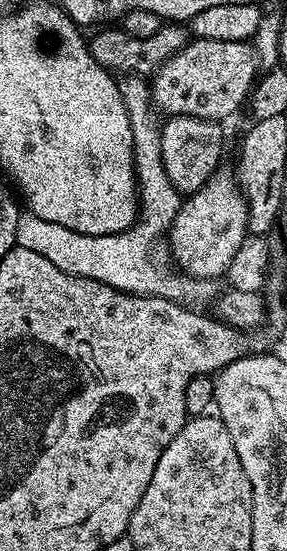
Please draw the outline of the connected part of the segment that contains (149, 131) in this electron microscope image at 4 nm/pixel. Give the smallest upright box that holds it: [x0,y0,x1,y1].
[16,75,216,307]

